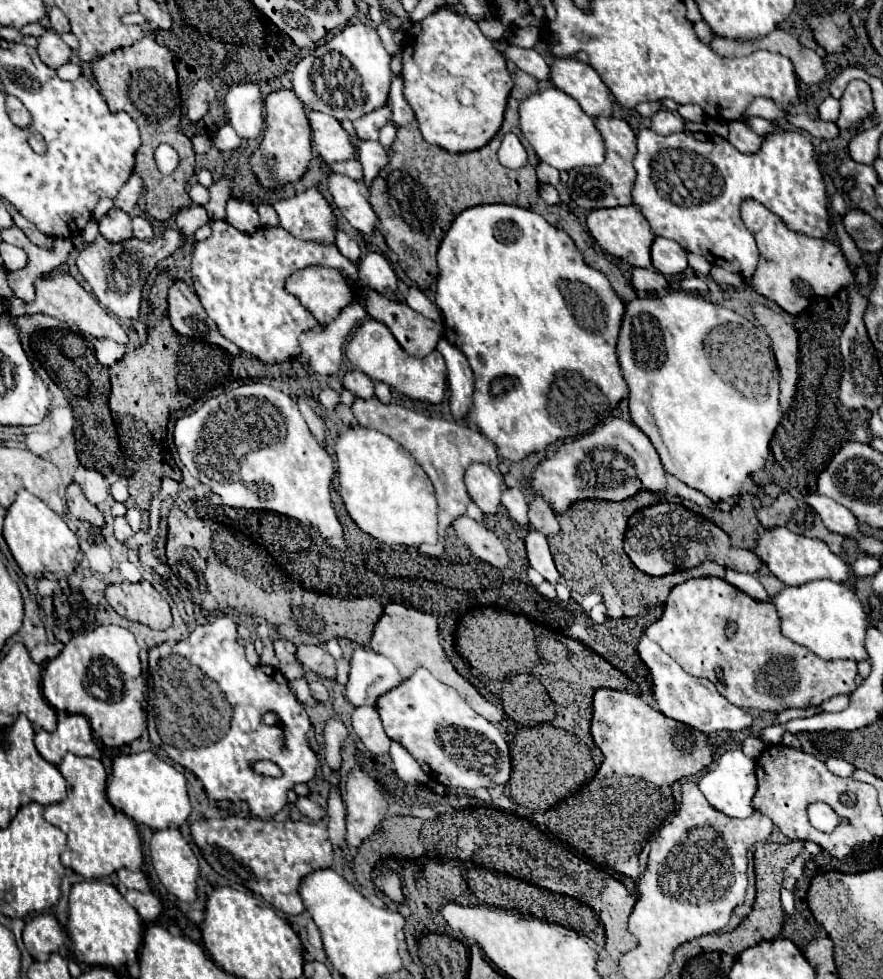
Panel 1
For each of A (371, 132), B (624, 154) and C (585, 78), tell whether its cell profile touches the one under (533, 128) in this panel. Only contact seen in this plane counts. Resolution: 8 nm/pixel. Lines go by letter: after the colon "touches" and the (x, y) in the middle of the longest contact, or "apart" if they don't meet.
A: apart
B: touches (604, 147)
C: touches (575, 100)

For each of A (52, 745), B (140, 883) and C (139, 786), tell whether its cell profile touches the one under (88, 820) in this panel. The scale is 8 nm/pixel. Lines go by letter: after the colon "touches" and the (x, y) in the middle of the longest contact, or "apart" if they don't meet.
A: touches (75, 754)
B: touches (129, 868)
C: touches (114, 806)

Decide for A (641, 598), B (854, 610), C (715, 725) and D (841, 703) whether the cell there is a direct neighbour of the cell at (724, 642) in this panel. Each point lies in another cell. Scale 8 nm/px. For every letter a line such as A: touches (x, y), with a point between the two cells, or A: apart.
A: touches (680, 584)
B: touches (779, 625)
C: touches (693, 675)
D: touches (834, 696)

